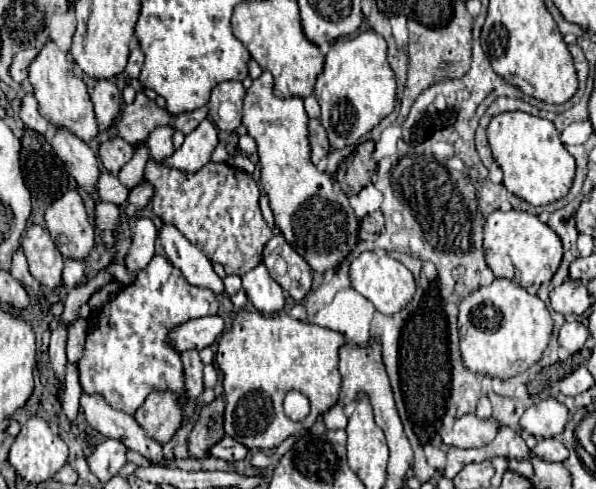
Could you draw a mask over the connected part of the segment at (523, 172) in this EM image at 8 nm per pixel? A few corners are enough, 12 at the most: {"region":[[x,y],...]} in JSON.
{"region":[[500,113],[486,137],[502,183],[530,205],[570,191],[552,121]]}

